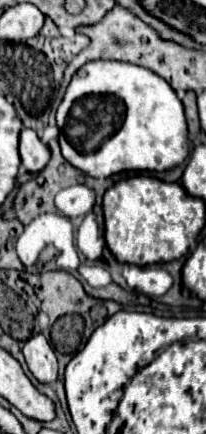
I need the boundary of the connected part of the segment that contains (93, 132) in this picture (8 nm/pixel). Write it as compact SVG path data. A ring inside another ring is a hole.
M127 62L83 64L57 108L57 126L63 158L93 178L125 170L171 170L189 154L187 120L175 90L155 72Z

